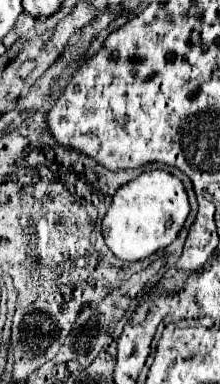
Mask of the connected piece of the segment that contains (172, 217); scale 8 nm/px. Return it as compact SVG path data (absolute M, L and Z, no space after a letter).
M153 169L141 173L137 179L117 189L103 217L101 231L109 251L115 257L125 261L137 261L171 245L177 239L187 215L189 201L183 183L167 171Z

